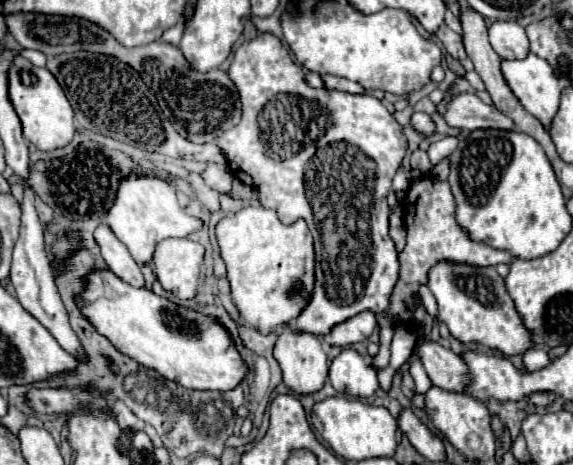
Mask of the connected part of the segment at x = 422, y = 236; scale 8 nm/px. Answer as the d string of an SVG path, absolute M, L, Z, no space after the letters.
M430 176L416 180L410 186L408 196L404 198L404 214L406 214L404 218L406 218L408 238L406 238L404 252L400 252L400 280L392 296L392 306L390 306L392 316L390 318L378 316L380 350L376 356L370 358L370 366L376 370L386 368L390 362L390 340L394 334L394 326L398 322L414 320L414 296L412 294L418 292L420 284L426 284L426 274L436 262L450 260L450 262L462 262L462 264L472 264L472 266L496 266L500 262L510 264L514 258L506 250L496 250L496 248L490 248L488 244L474 242L468 238L468 232L456 222L456 202L454 202L448 182L442 182Z

